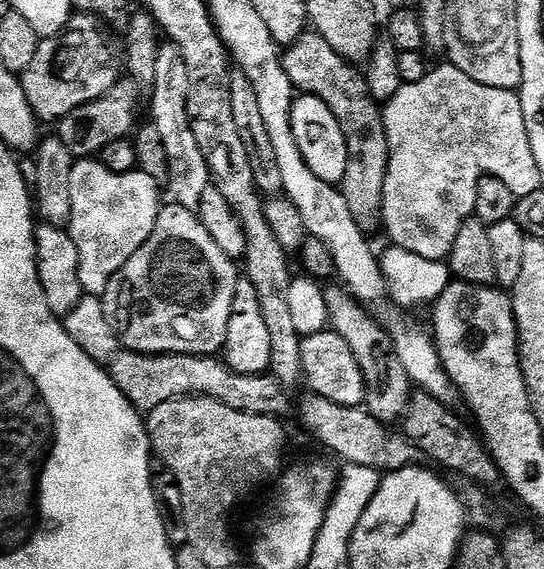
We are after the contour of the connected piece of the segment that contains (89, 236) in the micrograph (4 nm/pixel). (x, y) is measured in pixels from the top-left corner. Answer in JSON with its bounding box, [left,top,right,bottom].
[66,160,162,296]

